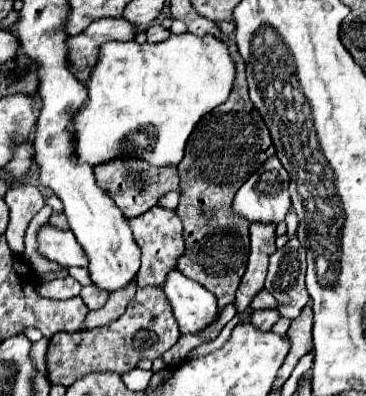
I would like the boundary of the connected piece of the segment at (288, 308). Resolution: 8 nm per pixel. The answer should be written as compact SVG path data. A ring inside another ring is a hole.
M290 234L288 238L288 244L276 250L270 258L266 290L278 300L280 316L296 318L310 300L304 284L306 250L296 234Z

